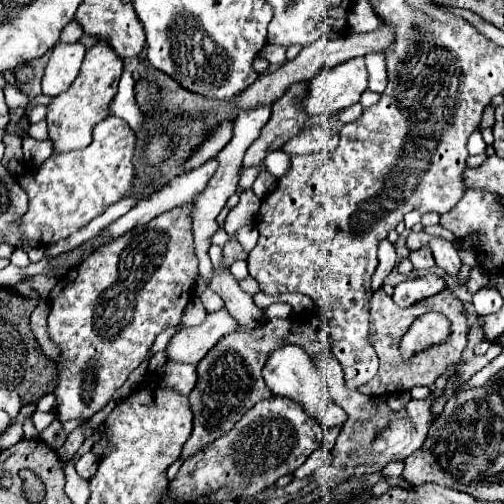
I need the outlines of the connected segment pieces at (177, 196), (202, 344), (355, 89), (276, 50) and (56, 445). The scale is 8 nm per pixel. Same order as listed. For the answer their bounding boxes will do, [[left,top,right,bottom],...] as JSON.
[[107,159,219,241],[165,309,237,363],[303,57,369,117],[259,45,287,65],[39,419,67,451]]

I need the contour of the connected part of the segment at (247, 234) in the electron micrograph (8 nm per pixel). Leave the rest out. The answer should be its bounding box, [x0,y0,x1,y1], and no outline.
[237,225,257,253]

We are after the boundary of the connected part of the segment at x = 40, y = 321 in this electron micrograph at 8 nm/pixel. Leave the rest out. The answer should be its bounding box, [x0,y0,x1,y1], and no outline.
[31,299,57,359]

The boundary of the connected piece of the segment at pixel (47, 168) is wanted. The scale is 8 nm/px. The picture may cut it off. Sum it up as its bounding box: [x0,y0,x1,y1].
[11,117,137,245]

